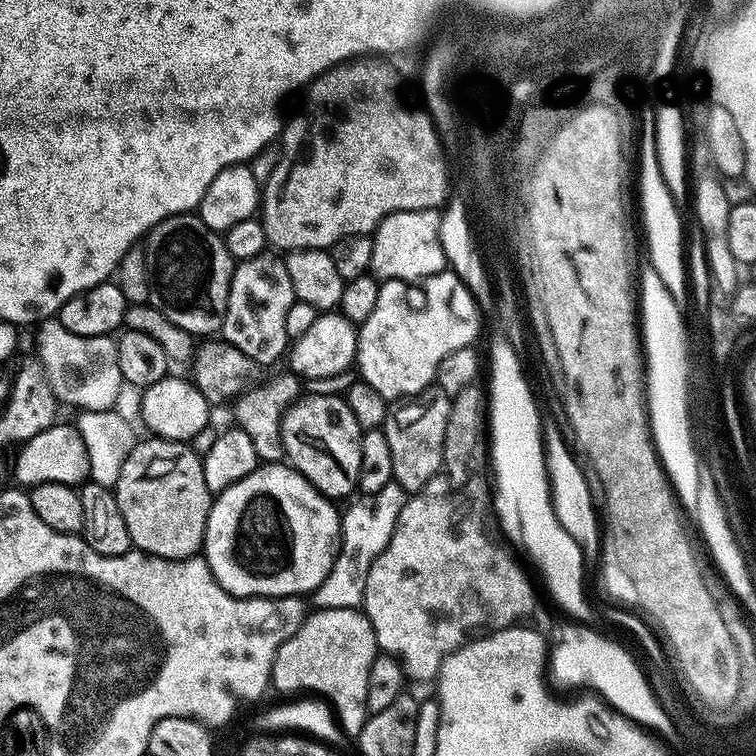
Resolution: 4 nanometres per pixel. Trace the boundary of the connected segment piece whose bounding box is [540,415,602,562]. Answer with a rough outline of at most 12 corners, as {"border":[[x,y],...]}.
{"border":[[555,418],[540,422],[554,514],[585,561],[599,561],[602,520]]}

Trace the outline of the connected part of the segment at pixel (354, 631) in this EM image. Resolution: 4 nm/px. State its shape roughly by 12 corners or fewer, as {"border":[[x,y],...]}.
{"border":[[354,608],[309,611],[272,663],[273,689],[315,694],[345,737],[370,713],[378,649]]}

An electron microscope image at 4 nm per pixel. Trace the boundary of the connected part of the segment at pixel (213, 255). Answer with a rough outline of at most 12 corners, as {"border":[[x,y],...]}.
{"border":[[199,215],[143,250],[148,303],[193,338],[224,327],[234,267]]}

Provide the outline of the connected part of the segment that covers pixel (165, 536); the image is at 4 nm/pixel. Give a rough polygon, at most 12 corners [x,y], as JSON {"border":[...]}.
{"border":[[141,439],[114,485],[133,549],[203,549],[214,493],[183,440]]}

